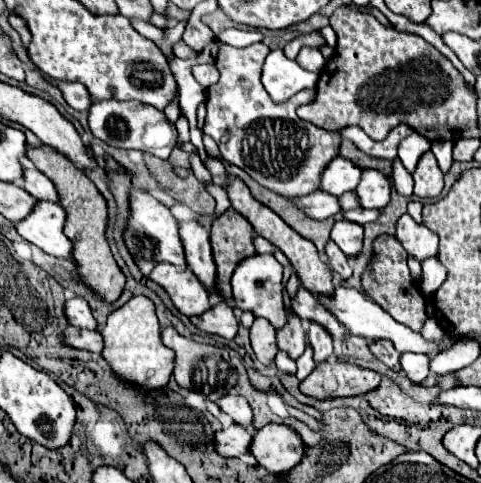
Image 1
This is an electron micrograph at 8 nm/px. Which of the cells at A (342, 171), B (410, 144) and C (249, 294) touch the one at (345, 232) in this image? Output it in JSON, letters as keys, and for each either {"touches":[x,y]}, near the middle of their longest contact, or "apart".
{"A":"apart","B":"apart","C":"apart"}

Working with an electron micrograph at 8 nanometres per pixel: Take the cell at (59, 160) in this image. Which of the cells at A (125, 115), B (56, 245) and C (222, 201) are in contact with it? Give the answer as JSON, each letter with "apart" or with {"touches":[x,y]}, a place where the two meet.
{"A":"apart","B":{"touches":[64,232]},"C":"apart"}

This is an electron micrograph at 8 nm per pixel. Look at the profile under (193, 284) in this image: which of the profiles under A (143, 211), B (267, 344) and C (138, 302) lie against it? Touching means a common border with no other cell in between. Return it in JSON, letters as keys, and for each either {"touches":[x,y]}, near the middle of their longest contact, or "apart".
{"A":{"touches":[168,263]},"B":"apart","C":"apart"}

